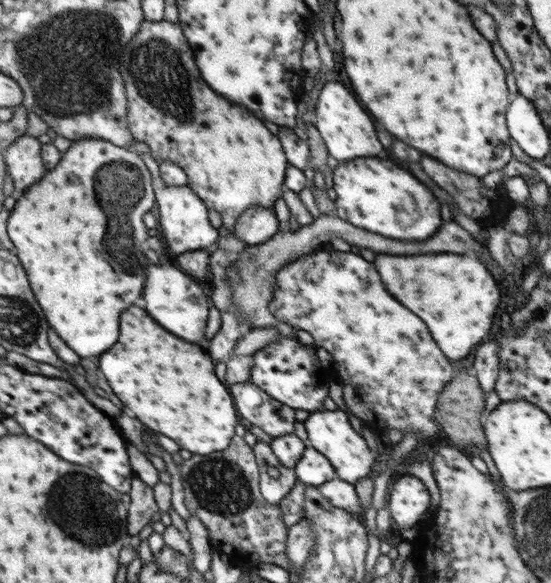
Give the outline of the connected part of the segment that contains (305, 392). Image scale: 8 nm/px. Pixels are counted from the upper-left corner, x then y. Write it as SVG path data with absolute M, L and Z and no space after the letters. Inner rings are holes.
M280 334L252 355L254 363L250 381L294 410L306 410L309 413L326 410L323 402L329 396L329 386L325 379L325 369L315 352L314 345L306 345L299 338L289 339Z

